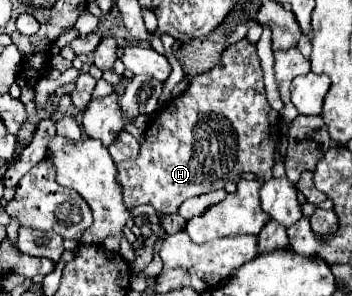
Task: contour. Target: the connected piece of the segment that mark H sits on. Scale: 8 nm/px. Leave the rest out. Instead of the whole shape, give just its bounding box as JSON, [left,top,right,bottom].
[117,39,279,215]

